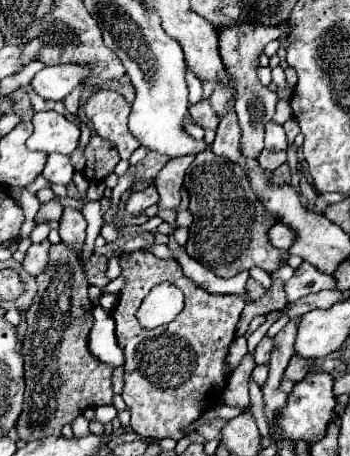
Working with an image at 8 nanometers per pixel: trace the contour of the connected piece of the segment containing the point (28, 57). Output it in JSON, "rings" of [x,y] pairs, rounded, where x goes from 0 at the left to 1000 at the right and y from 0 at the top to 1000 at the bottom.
{"rings":[[[106,83],[106,88],[89,88],[89,92],[83,92],[83,96],[66,105],[60,136],[66,136],[66,140],[83,140],[83,136],[106,132],[106,118],[117,114],[117,105],[123,105],[123,88],[117,88],[117,83]]]}

